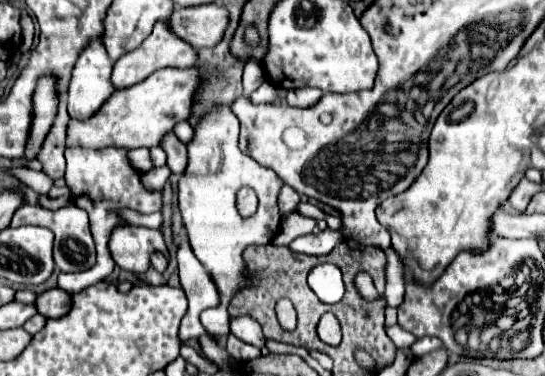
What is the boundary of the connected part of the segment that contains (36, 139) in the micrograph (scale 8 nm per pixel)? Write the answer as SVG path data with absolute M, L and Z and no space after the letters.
M45 75L39 79L35 89L35 103L33 103L33 125L31 125L31 139L27 145L27 159L35 159L47 131L53 125L55 109L57 109L57 95L55 95L55 79L51 75Z

